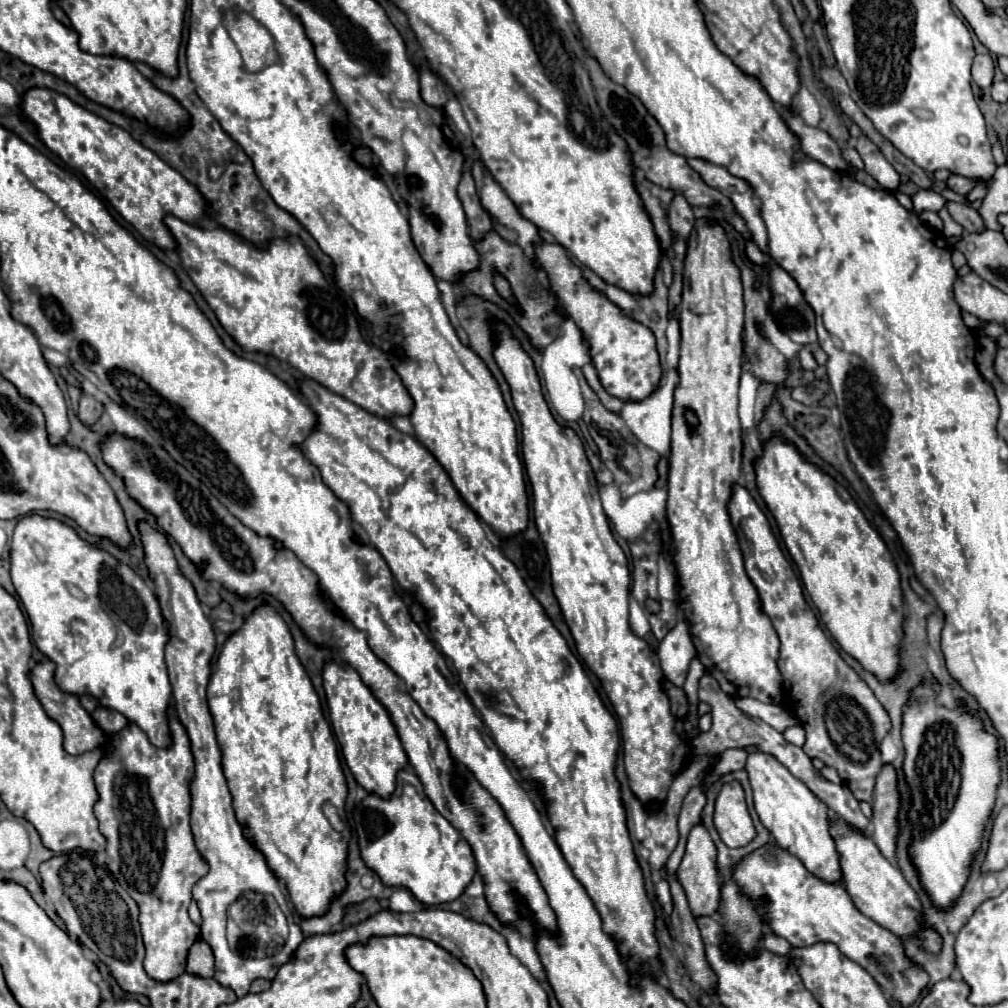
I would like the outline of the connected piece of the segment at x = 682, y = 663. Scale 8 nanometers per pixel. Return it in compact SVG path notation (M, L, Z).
M679 618L675 628L661 640L657 654L665 678L681 688L687 676L689 662L695 658L695 646L691 642L687 622L683 618Z

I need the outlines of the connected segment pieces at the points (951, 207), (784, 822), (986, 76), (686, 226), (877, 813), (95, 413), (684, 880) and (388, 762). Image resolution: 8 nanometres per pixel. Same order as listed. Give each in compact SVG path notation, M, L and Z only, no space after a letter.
M947 202L945 208L949 210L951 218L953 218L957 224L963 226L965 232L981 232L981 230L985 230L983 220L979 218L977 210L969 208L969 206L965 206L965 204L957 204L957 202Z
M745 748L749 752L745 770L751 780L755 810L775 838L775 842L795 854L815 878L823 882L839 882L839 854L835 854L835 842L831 842L831 832L827 830L829 810L827 806L799 780L795 778L775 756L759 752L757 748Z
M977 54L973 60L973 80L981 86L987 88L991 86L995 76L995 62L989 54Z
M675 194L675 198L671 200L667 208L667 220L669 220L669 228L681 238L687 238L689 232L693 230L695 212L693 206L683 198L683 194Z
M891 764L883 766L877 776L877 786L873 794L873 842L879 846L881 854L895 864L895 848L899 834L899 816L901 794L897 790L897 772Z
M81 394L79 400L79 420L85 426L91 426L93 422L97 422L97 418L103 414L103 404L99 400L95 400L89 394Z
M701 824L693 826L687 836L687 848L685 848L685 856L677 868L677 880L685 890L689 908L695 918L713 916L717 912L719 894L721 894L721 878L719 878L719 870L717 870L717 850L715 850L715 844L713 844L711 836L707 834L705 826L701 826Z
M343 662L327 664L323 670L323 686L327 694L333 734L343 750L343 758L349 770L369 794L389 798L395 790L397 772L403 770L409 764L409 760L387 710L379 704L379 700L363 684L357 670L353 670L349 664Z

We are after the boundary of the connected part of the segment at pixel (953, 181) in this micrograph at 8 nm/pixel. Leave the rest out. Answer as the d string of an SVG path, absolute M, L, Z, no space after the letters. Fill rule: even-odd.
M949 176L947 178L947 186L951 188L951 190L955 190L957 194L967 194L973 186L977 186L977 182L975 180L969 180L969 178L963 178L963 176Z

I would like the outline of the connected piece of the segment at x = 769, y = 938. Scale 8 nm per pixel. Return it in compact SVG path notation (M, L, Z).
M765 934L763 944L765 944L767 950L771 950L771 952L775 952L779 956L789 956L789 952L791 952L791 944L785 938L779 938L775 934Z

